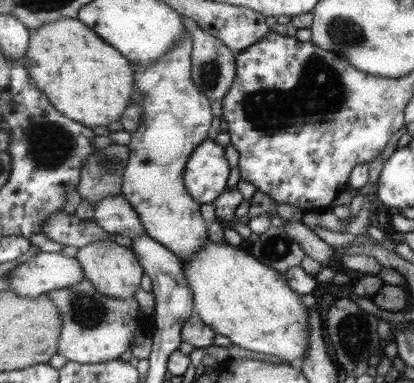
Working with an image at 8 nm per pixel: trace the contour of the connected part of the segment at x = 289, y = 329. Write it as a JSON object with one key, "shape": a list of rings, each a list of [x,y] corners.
{"shape":[[[225,240],[223,243],[205,243],[199,253],[195,253],[189,261],[182,262],[182,265],[193,291],[196,312],[215,332],[227,336],[233,345],[277,356],[288,365],[296,366],[303,362],[310,346],[309,308],[301,302],[299,293],[295,294],[284,273],[265,266],[249,252],[243,252]]]}

